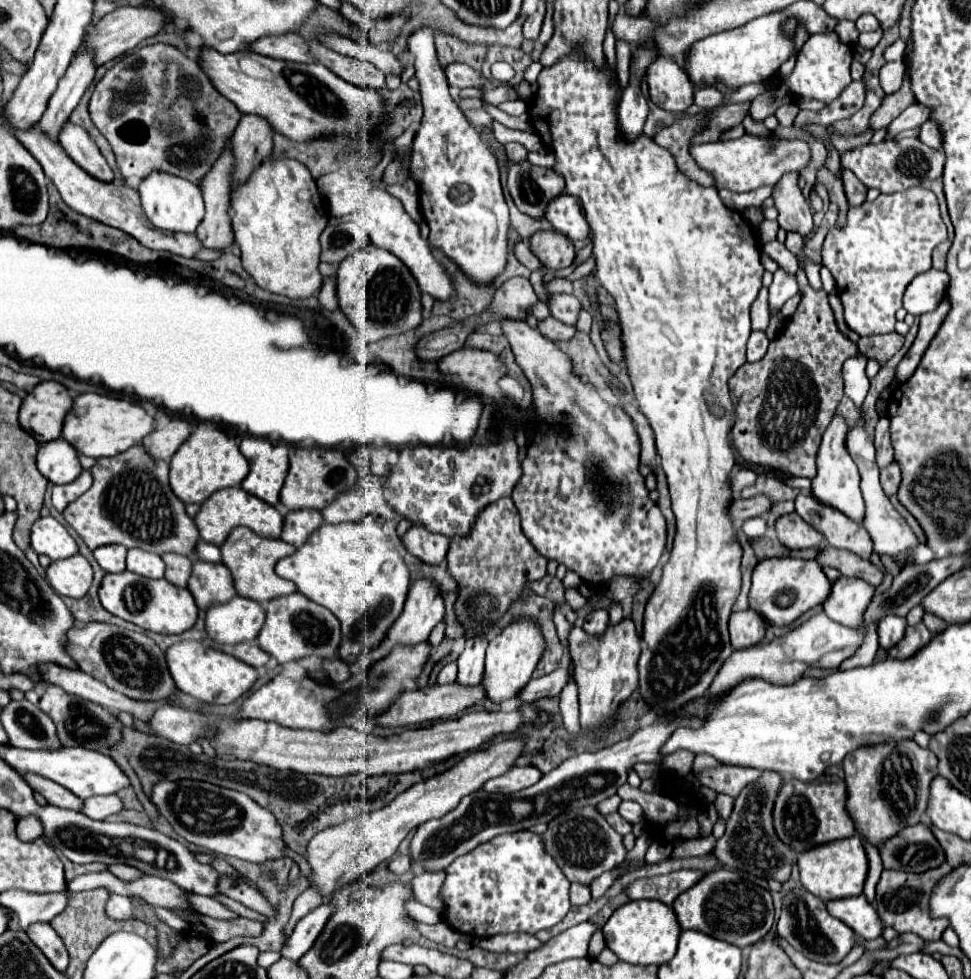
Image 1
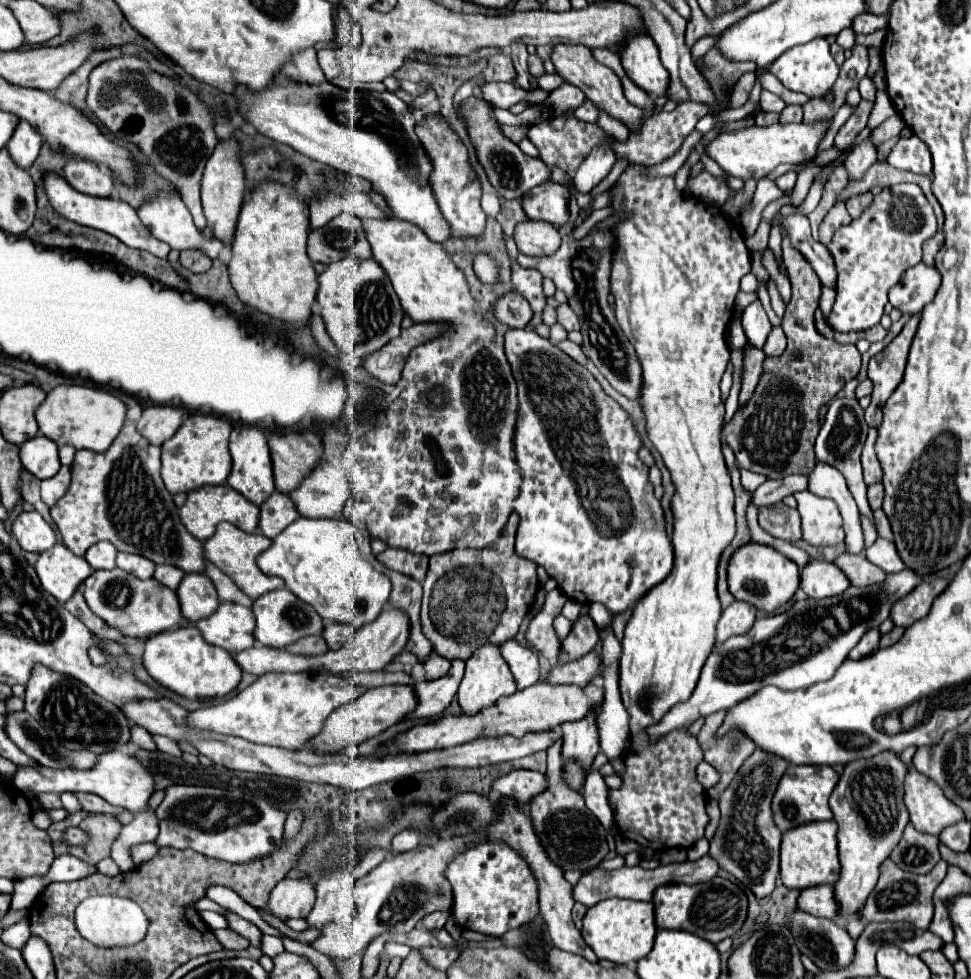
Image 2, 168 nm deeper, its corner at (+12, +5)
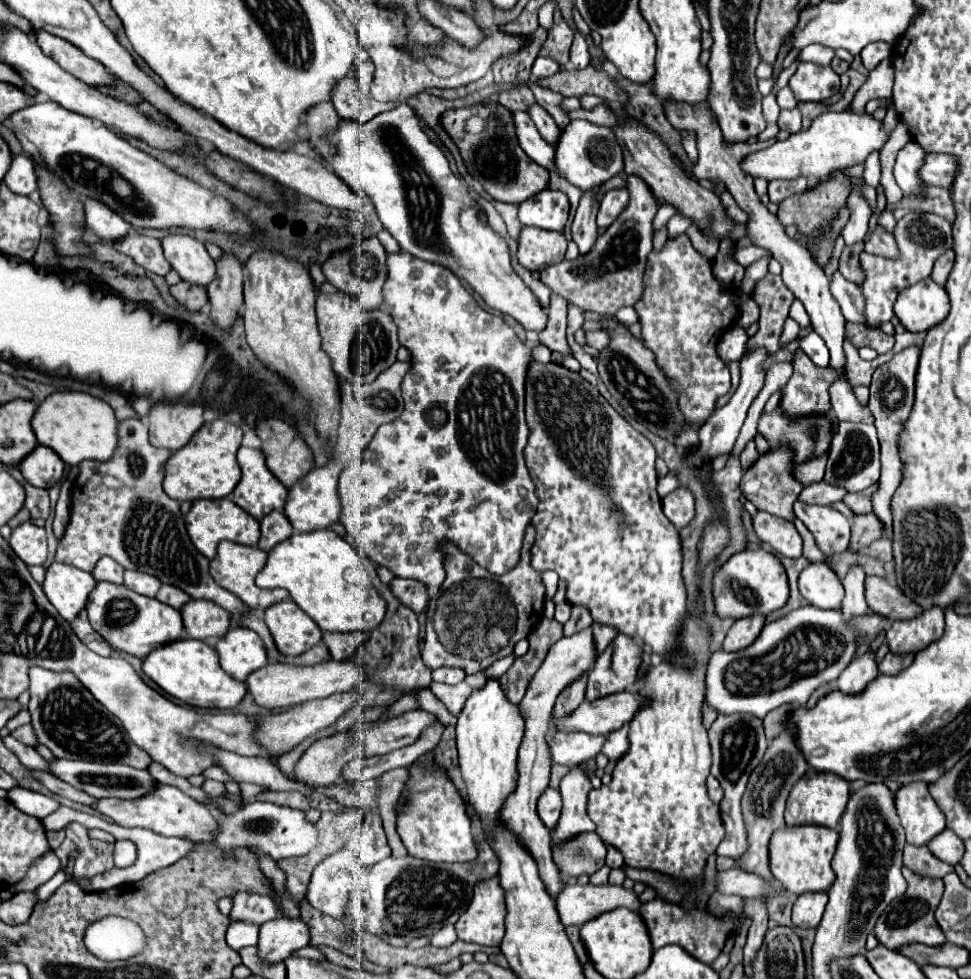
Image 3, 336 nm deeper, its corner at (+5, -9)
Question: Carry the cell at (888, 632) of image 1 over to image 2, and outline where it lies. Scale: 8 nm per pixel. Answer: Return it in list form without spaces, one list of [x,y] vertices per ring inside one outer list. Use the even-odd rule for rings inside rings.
[[[873,628],[873,632],[865,632],[865,636],[863,636],[863,638],[859,640],[859,644],[849,652],[847,658],[859,660],[859,658],[865,658],[865,656],[877,652],[877,650],[879,650],[879,638],[881,638],[881,634],[879,634],[877,628]]]

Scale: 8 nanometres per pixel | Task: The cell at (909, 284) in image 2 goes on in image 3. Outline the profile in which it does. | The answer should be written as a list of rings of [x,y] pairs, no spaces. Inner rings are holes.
[[[924,278],[918,284],[902,290],[894,304],[900,324],[910,332],[930,330],[948,316],[948,310],[948,294],[932,278]]]

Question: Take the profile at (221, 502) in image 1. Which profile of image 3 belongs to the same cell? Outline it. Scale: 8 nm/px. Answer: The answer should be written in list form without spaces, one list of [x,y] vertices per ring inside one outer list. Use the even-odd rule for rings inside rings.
[[[230,498],[224,500],[194,500],[192,508],[186,516],[186,528],[190,534],[192,544],[202,552],[206,558],[212,558],[216,554],[216,546],[220,540],[232,540],[246,546],[256,546],[260,540],[260,524],[256,518],[252,518],[246,510],[240,510]]]

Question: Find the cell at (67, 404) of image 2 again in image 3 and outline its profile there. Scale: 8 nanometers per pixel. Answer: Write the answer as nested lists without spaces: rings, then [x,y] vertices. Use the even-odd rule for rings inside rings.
[[[54,392],[36,410],[32,428],[40,444],[52,448],[66,464],[76,466],[82,460],[106,462],[118,446],[118,418],[114,410],[86,392]]]

